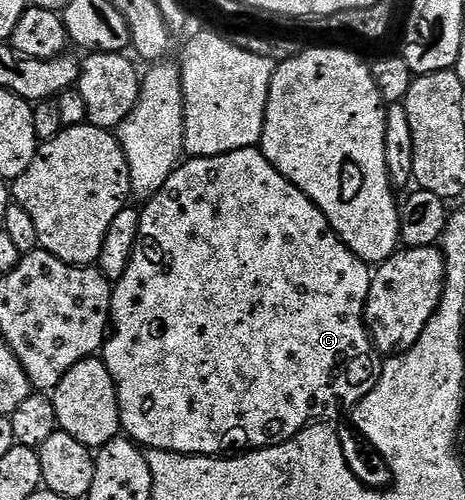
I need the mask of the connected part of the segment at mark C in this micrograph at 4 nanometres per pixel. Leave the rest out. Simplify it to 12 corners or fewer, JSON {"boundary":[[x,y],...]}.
{"boundary":[[260,149],[141,210],[103,361],[149,450],[348,415],[371,270]]}

